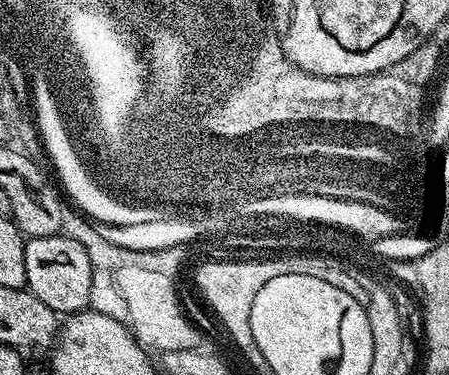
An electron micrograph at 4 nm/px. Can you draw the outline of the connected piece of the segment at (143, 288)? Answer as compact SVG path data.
M126 265L116 268L115 276L119 293L127 301L127 323L134 337L142 347L153 353L163 351L179 351L181 349L194 349L201 339L199 332L193 328L190 316L182 307L182 296L177 296L178 284L166 281L153 270L130 270Z

